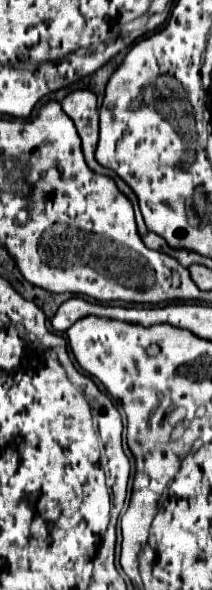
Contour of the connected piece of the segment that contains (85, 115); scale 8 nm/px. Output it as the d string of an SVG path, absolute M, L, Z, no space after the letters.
M89 89L71 91L63 101L63 111L75 121L79 137L83 141L83 153L87 165L97 173L107 173L95 161L95 147L99 137L99 113L97 113L97 95Z

